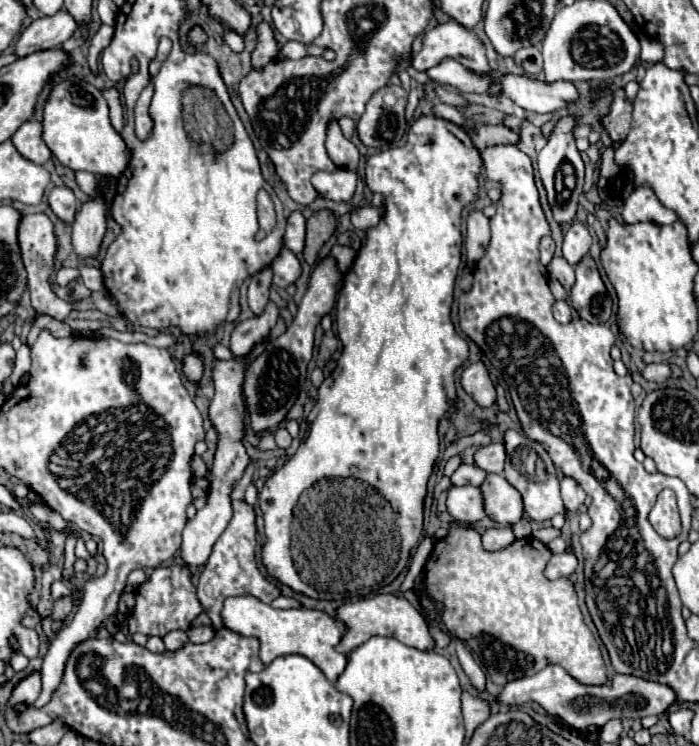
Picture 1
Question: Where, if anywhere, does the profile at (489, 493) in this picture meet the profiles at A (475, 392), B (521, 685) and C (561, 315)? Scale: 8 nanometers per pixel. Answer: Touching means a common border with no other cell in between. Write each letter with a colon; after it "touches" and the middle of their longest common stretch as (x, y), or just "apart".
A: apart
B: apart
C: apart

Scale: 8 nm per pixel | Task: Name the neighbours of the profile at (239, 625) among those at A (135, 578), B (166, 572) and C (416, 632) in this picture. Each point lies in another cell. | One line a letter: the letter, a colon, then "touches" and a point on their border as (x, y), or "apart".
A: apart
B: apart
C: touches (342, 636)

